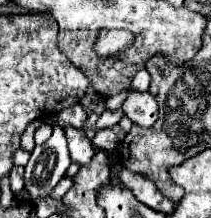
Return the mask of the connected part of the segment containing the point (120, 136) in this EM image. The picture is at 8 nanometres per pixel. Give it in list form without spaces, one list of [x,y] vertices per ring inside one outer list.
[[[113,125],[109,129],[99,129],[93,137],[93,149],[103,149],[103,151],[113,151],[117,145],[125,139],[125,133],[119,125]]]

